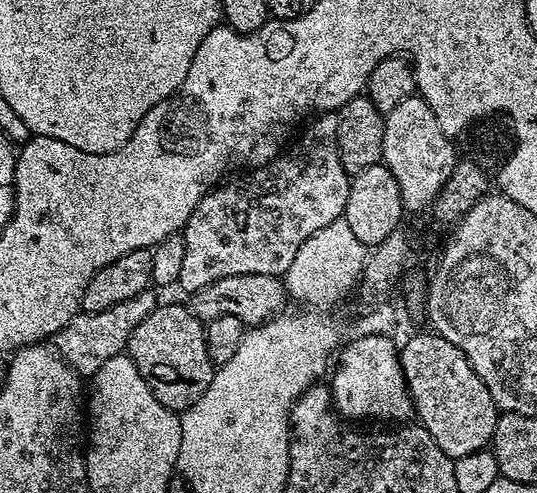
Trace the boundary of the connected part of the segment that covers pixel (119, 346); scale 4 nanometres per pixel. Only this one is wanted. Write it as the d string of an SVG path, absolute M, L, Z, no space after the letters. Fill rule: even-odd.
M149 288L138 292L130 300L122 300L122 304L114 304L114 308L106 308L106 312L90 312L85 314L77 312L59 332L54 335L54 349L60 355L60 359L68 367L81 376L91 376L106 364L106 360L114 360L125 353L128 348L130 336L134 336L134 328L150 316L158 305L157 291Z

